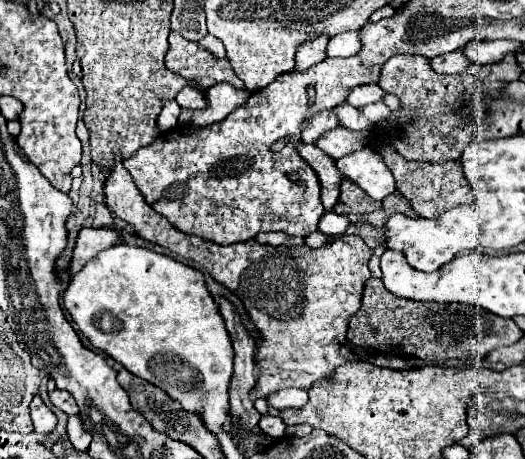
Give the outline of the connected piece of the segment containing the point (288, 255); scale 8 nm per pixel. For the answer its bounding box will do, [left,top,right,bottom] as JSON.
[104,156,374,396]

